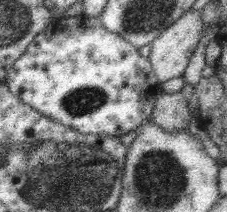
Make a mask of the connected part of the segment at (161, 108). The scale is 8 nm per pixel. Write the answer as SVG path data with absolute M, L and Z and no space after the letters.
M182 90L172 94L162 92L158 95L150 121L167 131L187 129L191 115Z

